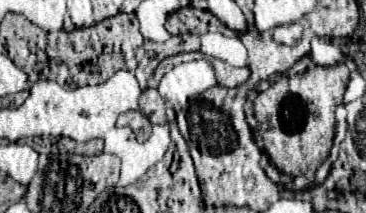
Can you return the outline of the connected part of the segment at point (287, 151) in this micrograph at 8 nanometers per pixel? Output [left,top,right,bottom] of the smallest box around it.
[254,64,350,184]

